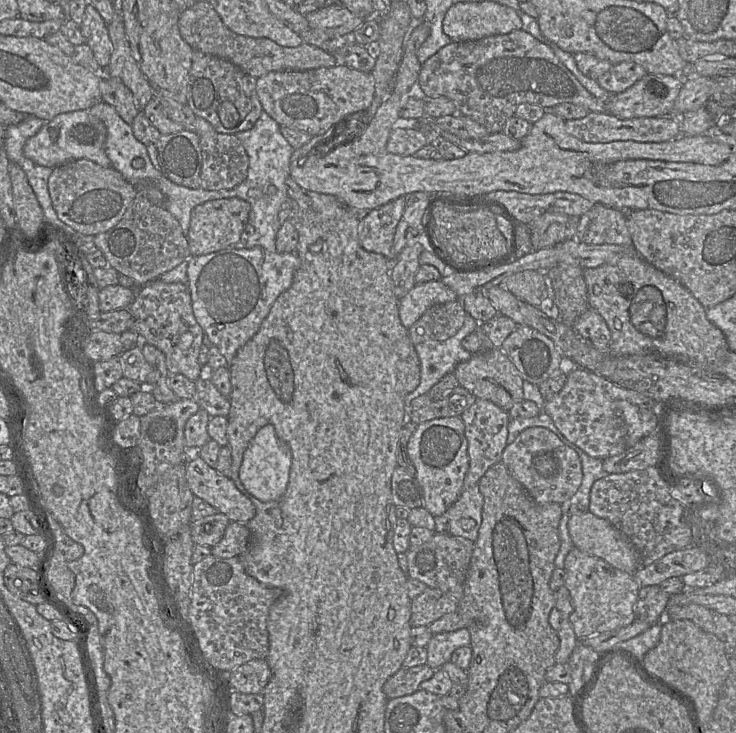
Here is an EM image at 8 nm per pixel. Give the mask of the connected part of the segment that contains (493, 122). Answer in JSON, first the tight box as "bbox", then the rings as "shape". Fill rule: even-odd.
{"bbox":[416,29,606,133],"shape":[[[522,29],[480,40],[452,41],[421,65],[416,91],[422,97],[443,96],[452,100],[459,114],[470,117],[484,126],[489,133],[502,132],[506,122],[515,115],[517,107],[522,103],[535,104],[546,110],[559,104],[572,103],[591,112],[606,112],[605,101],[587,91],[549,46]]]}

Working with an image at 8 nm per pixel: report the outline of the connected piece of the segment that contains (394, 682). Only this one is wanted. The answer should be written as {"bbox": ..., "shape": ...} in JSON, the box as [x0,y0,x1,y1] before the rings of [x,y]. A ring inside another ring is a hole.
{"bbox":[383,664,435,699],"shape":[[[427,664],[402,667],[386,681],[383,691],[388,699],[414,694],[419,690],[420,684],[432,678],[434,673],[435,670]]]}

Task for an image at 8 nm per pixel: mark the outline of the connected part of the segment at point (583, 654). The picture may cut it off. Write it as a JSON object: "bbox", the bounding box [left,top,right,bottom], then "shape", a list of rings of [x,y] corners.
{"bbox":[568,641,600,701],"shape":[[[581,641],[578,642],[573,650],[568,660],[571,670],[568,696],[570,696],[573,701],[579,697],[591,678],[599,654],[600,653],[597,653],[591,647],[584,645]]]}

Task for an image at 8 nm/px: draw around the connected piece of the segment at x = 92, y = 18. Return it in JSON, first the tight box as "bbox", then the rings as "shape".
{"bbox":[79,3,111,71],"shape":[[[90,3],[86,5],[79,28],[85,43],[91,48],[96,61],[104,71],[111,57],[111,40],[106,22]]]}

